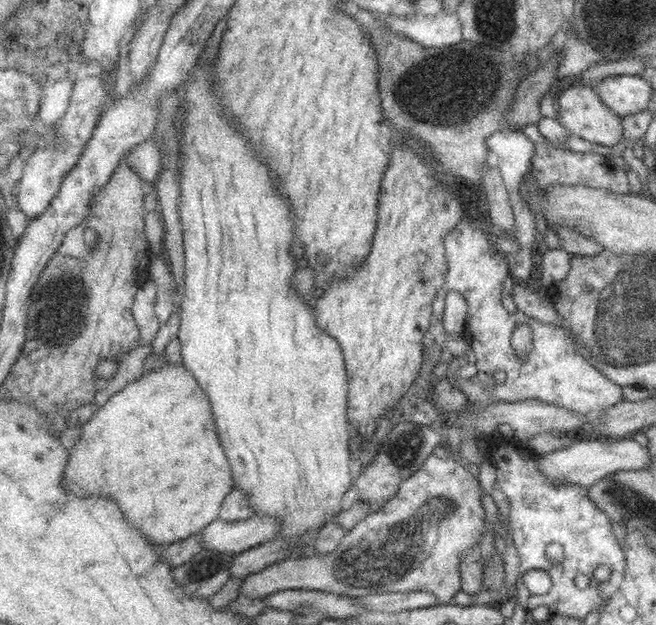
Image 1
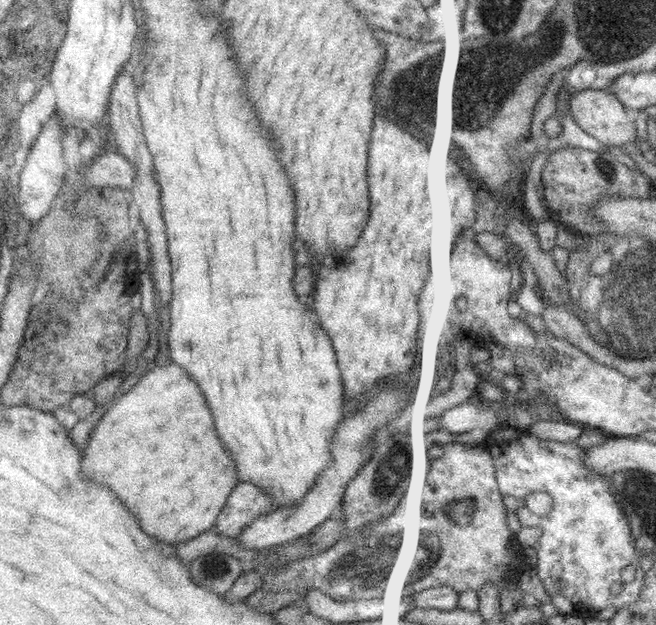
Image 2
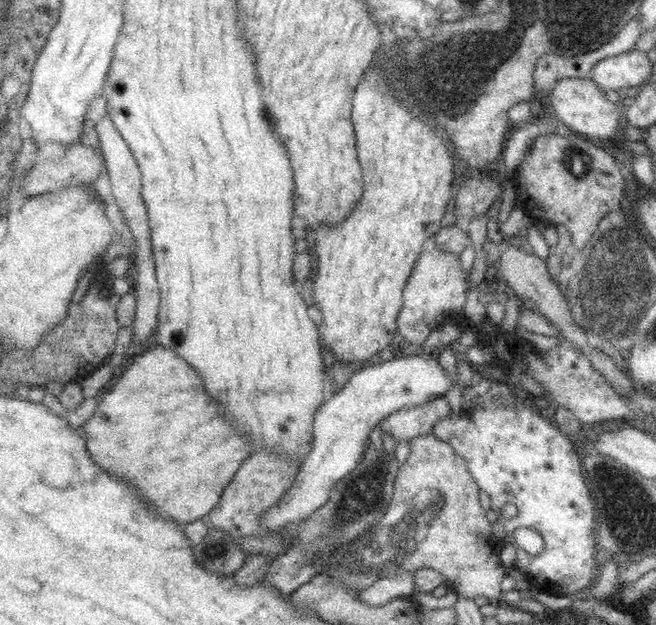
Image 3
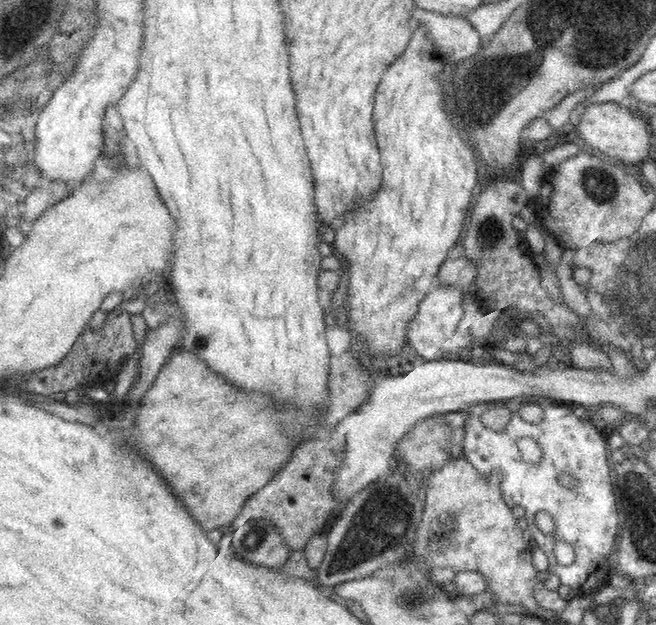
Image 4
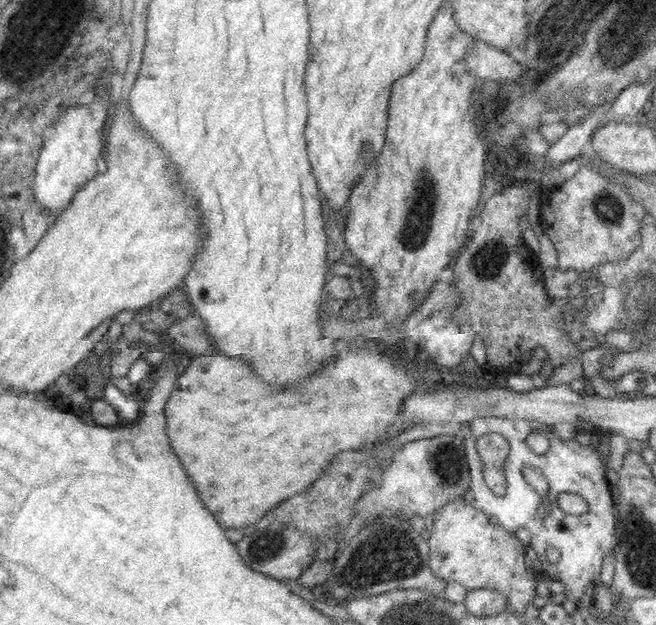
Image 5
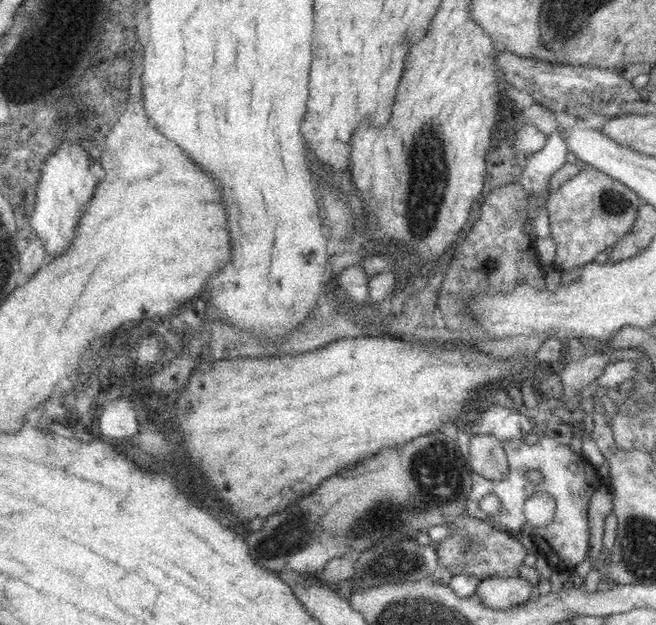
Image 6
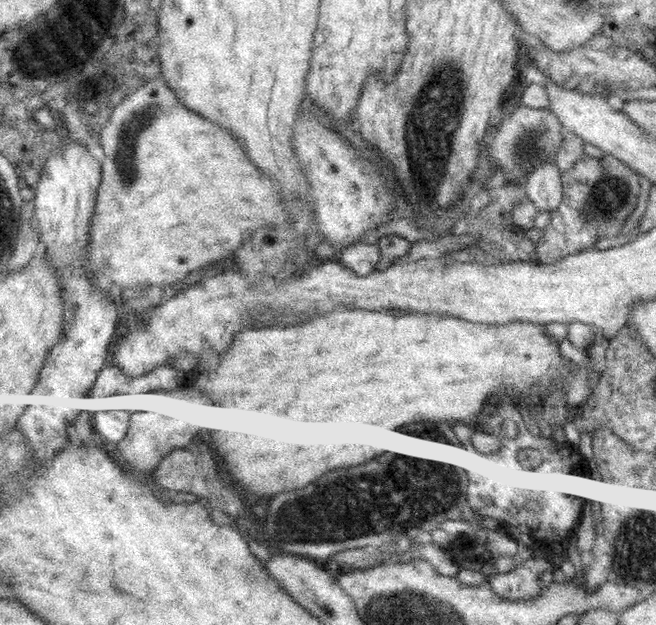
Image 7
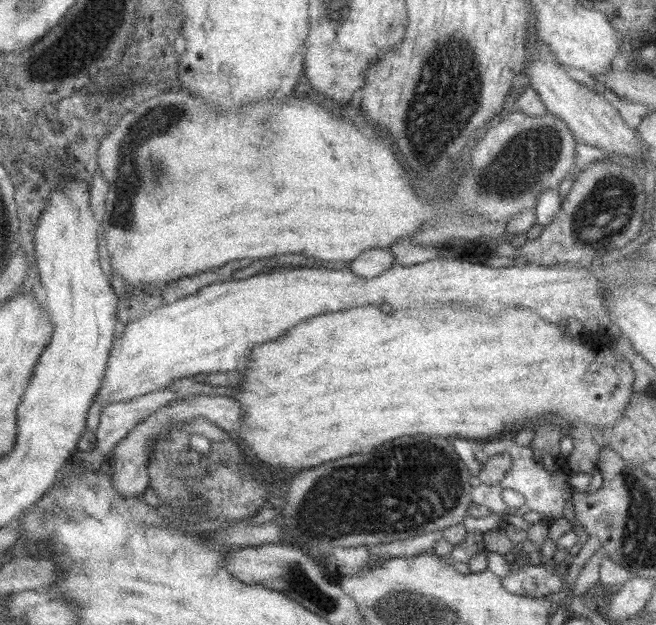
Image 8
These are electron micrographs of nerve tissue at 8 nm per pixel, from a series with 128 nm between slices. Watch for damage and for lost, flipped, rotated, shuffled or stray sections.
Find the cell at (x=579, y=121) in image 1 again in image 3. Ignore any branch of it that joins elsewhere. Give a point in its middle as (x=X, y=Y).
(x=578, y=103)

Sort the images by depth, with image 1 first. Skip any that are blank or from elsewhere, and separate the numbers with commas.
1, 2, 3, 4, 5, 6, 7, 8

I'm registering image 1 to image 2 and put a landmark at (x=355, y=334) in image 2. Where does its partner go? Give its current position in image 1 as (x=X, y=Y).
(x=366, y=331)

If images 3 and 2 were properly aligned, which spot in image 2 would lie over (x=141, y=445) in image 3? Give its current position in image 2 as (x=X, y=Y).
(x=154, y=452)

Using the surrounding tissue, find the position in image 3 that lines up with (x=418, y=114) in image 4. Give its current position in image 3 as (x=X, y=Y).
(x=399, y=97)

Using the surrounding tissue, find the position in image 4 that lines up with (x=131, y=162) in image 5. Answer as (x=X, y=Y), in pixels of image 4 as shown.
(x=128, y=155)

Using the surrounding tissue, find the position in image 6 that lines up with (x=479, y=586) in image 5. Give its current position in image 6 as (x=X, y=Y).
(x=479, y=581)

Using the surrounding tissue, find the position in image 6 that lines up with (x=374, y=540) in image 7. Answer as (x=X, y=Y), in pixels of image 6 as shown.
(x=382, y=549)

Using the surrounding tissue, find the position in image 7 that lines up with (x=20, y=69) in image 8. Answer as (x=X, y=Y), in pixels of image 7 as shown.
(x=21, y=62)

